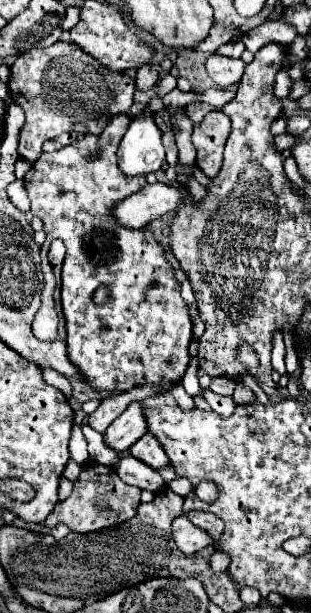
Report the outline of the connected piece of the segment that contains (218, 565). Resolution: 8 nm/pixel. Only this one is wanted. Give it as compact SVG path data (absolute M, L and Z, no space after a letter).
M215 552L215 554L211 556L211 568L213 568L215 572L225 572L225 570L229 568L229 556L223 554L223 552Z

